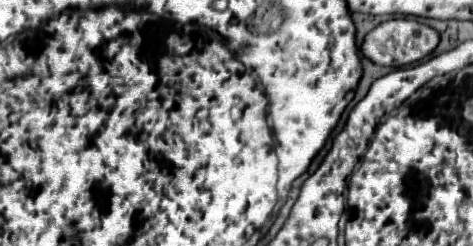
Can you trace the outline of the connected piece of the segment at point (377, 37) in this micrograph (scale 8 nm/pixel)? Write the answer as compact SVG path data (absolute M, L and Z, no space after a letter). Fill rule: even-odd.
M398 18L398 20L388 20L388 22L382 22L380 26L376 26L366 36L366 40L362 44L362 54L382 66L406 66L406 64L412 64L412 62L422 60L424 56L432 54L436 50L438 42L440 42L440 34L434 28L420 24L416 20Z

